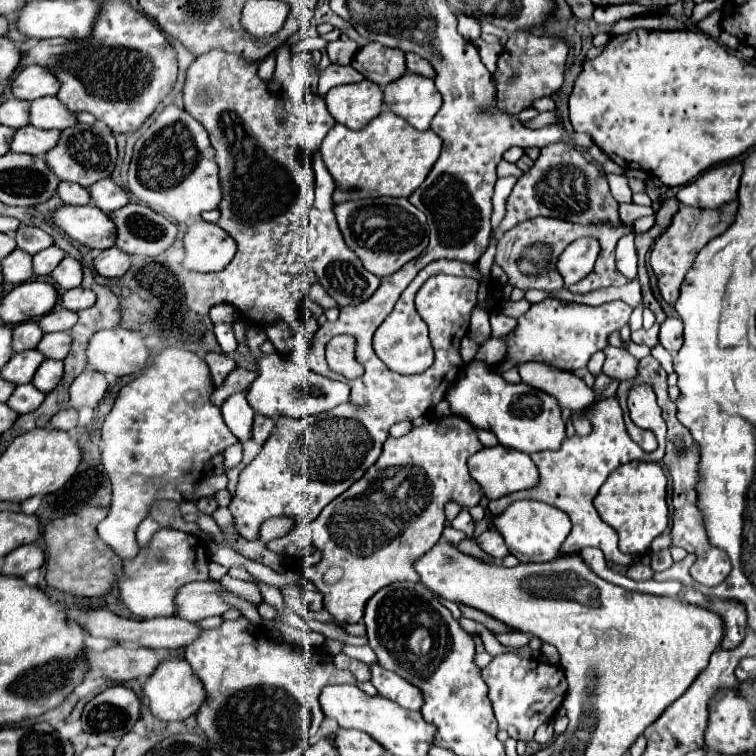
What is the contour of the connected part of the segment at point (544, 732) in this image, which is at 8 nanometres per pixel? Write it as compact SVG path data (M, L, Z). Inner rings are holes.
M548 722L548 724L542 724L542 726L536 730L534 740L540 742L540 744L548 744L548 742L552 740L552 736L554 736L554 728L552 728L552 722Z

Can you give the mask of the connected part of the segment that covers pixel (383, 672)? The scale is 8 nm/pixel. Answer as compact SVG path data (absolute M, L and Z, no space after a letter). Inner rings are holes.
M378 662L370 664L370 672L372 672L370 682L376 686L380 696L386 696L388 700L398 702L402 708L410 708L410 710L420 710L422 708L424 696L422 696L420 688L406 682L396 672L390 672L390 670L382 668Z

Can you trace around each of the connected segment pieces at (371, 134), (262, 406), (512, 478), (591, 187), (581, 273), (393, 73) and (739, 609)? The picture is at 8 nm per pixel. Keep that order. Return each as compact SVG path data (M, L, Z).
M382 112L366 128L354 132L336 124L324 138L320 154L336 182L334 202L352 200L352 192L374 192L378 196L410 196L432 170L442 150L442 138L432 130L420 132L394 112Z
M278 352L262 356L258 360L258 370L260 370L258 378L248 388L248 402L256 414L262 414L268 418L278 418L278 416L308 418L308 416L328 412L338 404L348 402L350 398L348 384L320 376L314 370L310 370L308 364L294 364L292 360L284 358Z
M502 444L494 446L494 448L482 448L474 456L470 456L468 468L470 468L470 476L480 484L480 488L488 500L496 500L496 498L502 498L502 496L518 492L518 490L534 488L540 482L538 468L532 462L532 458L524 452L504 448Z
M552 142L540 148L540 156L536 158L534 166L522 174L508 196L506 216L494 230L494 236L498 238L498 234L536 216L552 216L572 224L620 224L618 204L610 194L606 176L598 166L588 162L580 150L562 142Z
M583 237L574 240L560 256L558 270L564 278L564 288L570 284L576 284L582 280L594 266L594 260L599 255L600 245L598 240L592 237Z
M370 42L364 48L360 48L352 60L352 66L358 72L362 72L368 80L380 86L386 86L392 80L398 80L406 72L404 52L386 48L376 42Z
M688 588L682 594L682 600L694 606L702 606L710 612L716 612L724 620L724 638L722 638L722 648L736 648L742 642L742 636L746 634L744 628L744 606L736 600L708 600L706 596L700 596L700 592Z

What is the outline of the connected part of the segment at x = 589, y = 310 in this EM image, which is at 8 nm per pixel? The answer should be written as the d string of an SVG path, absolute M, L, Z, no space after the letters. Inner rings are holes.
M546 298L538 304L532 304L524 316L520 316L518 326L504 336L508 346L506 356L500 364L494 364L492 370L502 374L520 362L542 362L546 366L574 372L584 368L594 352L606 346L606 338L612 330L620 330L632 314L632 308L622 300L612 300L602 306L588 306L576 302L564 302L558 298Z

